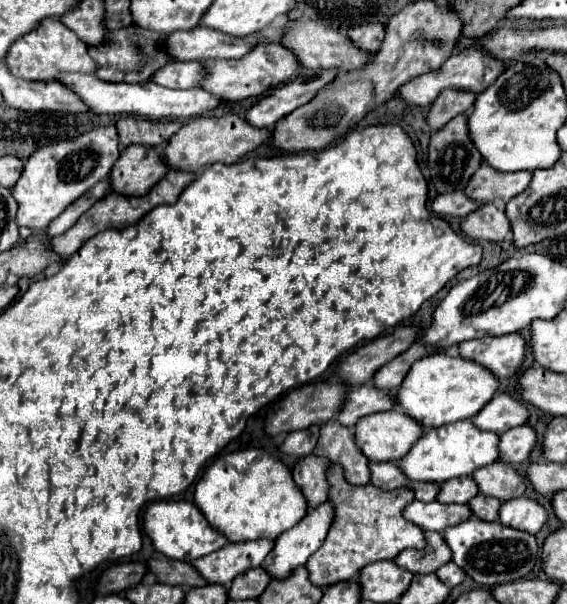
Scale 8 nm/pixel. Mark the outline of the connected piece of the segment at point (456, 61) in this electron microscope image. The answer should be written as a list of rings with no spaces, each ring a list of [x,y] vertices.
[[[468,49],[466,53],[458,53],[458,55],[450,55],[448,61],[444,61],[444,65],[436,71],[424,73],[414,77],[412,81],[408,81],[406,85],[400,87],[398,95],[404,103],[408,105],[418,105],[418,107],[426,107],[432,105],[434,99],[438,97],[438,93],[442,89],[462,89],[462,91],[472,91],[472,93],[482,93],[488,85],[492,85],[496,81],[496,77],[504,71],[504,63],[486,57],[484,53],[478,53],[478,49]]]

